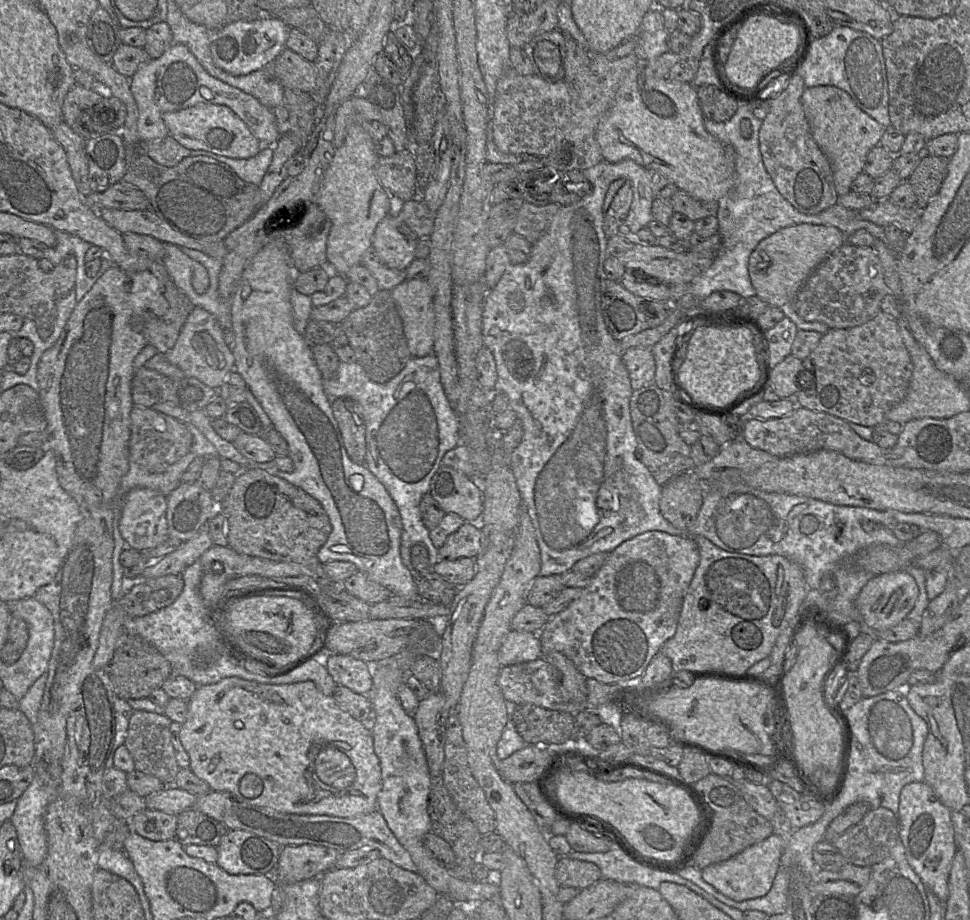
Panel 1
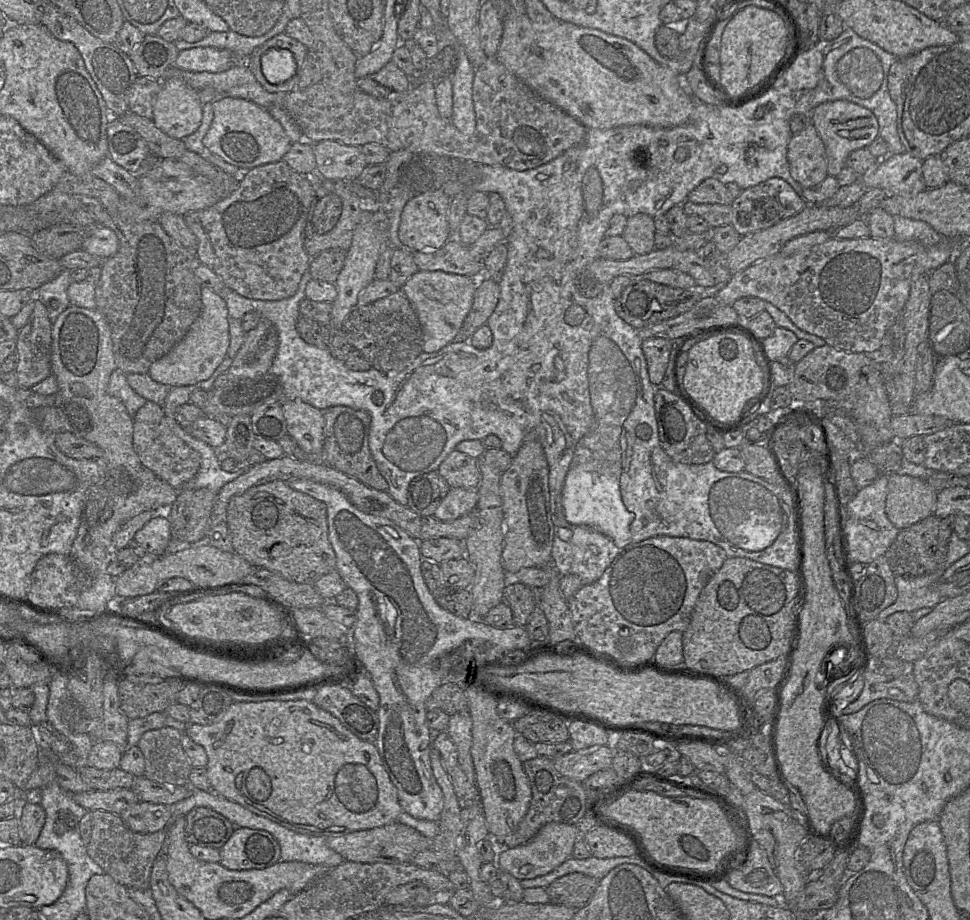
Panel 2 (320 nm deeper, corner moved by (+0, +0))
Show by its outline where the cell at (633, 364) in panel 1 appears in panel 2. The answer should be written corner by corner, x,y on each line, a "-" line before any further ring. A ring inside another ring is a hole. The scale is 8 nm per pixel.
649,338
642,340
642,349
647,362
649,379
655,387
660,387
670,360
671,340

